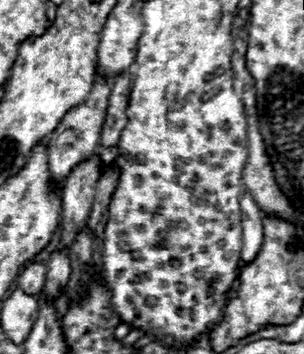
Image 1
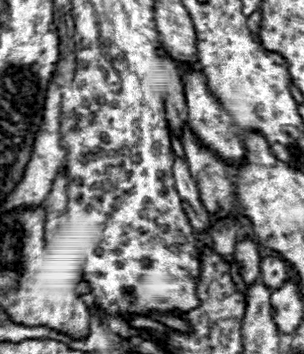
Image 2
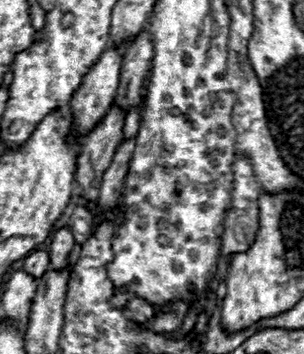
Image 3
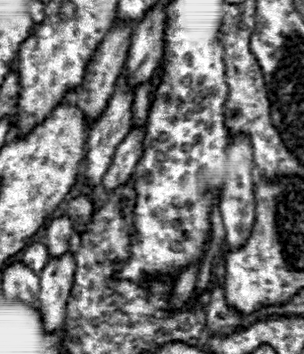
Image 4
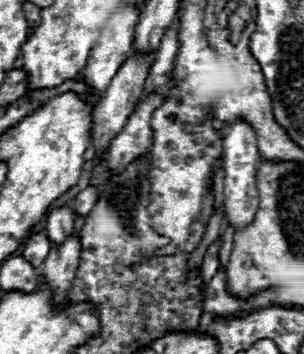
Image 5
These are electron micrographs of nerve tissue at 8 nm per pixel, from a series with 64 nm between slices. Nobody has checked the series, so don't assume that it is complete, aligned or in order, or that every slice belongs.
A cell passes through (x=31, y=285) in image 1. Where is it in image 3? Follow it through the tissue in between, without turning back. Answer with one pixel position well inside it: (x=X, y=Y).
(x=38, y=263)

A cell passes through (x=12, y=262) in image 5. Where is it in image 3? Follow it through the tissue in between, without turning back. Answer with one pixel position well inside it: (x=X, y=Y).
(x=19, y=293)

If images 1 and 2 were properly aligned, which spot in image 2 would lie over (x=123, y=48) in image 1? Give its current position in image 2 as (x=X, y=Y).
(x=175, y=49)

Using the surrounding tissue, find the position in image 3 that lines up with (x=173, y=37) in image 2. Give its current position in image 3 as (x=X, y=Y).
(x=127, y=36)

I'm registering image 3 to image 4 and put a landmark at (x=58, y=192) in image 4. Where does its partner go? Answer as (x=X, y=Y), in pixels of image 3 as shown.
(x=62, y=191)

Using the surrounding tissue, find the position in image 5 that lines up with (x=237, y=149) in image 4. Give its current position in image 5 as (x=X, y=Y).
(x=239, y=150)

